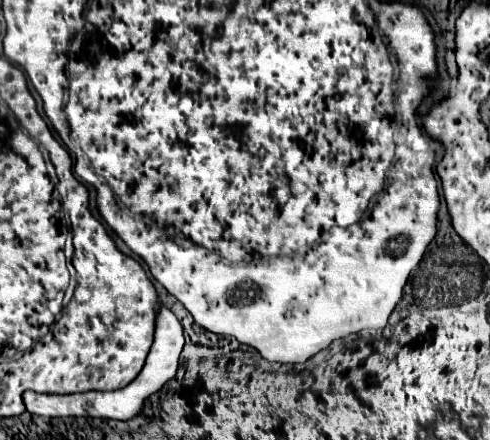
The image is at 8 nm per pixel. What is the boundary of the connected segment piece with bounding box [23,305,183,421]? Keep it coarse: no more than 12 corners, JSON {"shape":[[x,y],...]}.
{"shape":[[159,307],[141,373],[123,389],[25,391],[29,413],[127,421],[177,373],[183,327]]}

